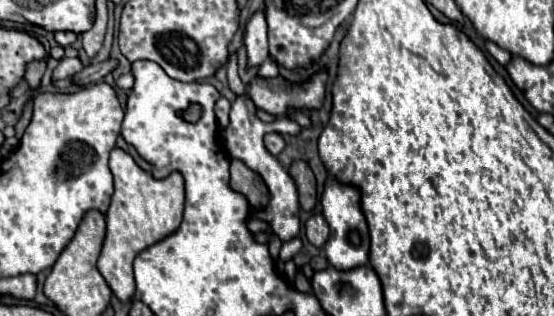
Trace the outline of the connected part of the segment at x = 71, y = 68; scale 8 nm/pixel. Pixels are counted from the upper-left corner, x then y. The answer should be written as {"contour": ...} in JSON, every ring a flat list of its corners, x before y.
{"contour":[[63,57,53,71,53,79,67,79,77,75,83,69,83,63,77,57]]}

